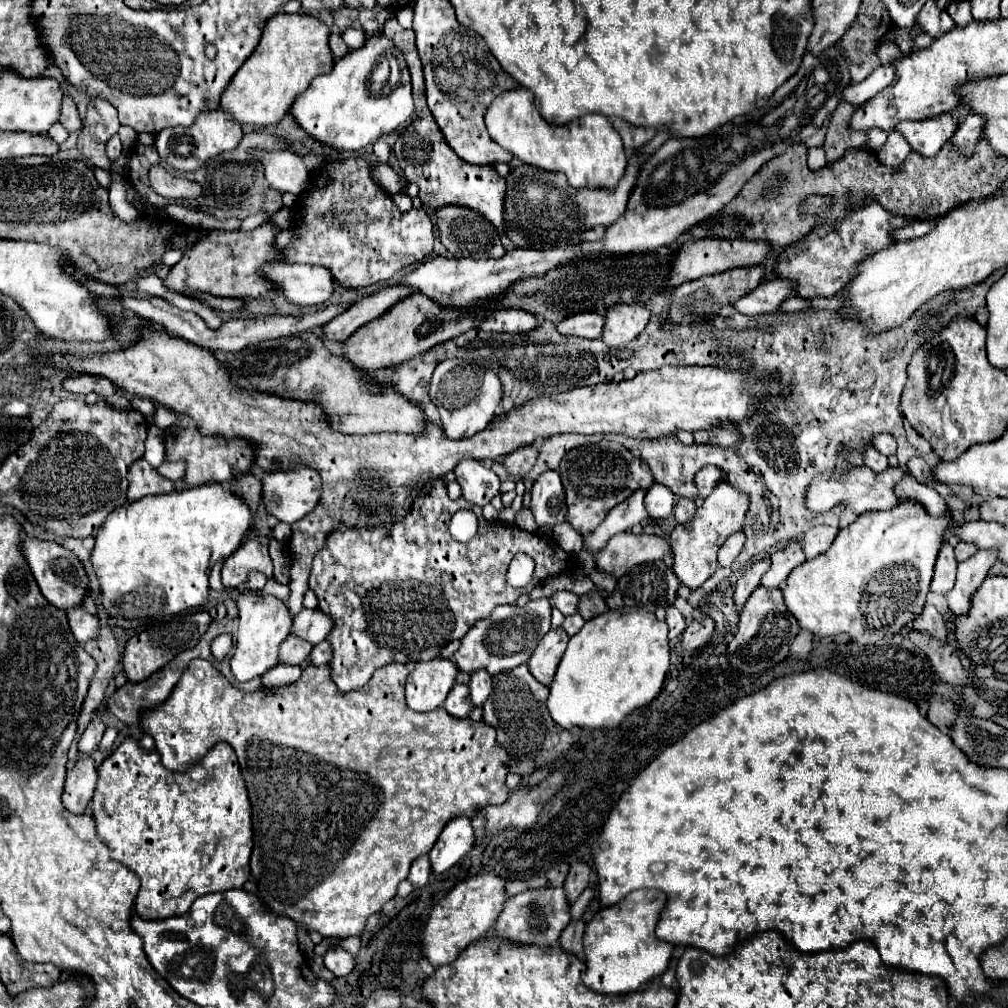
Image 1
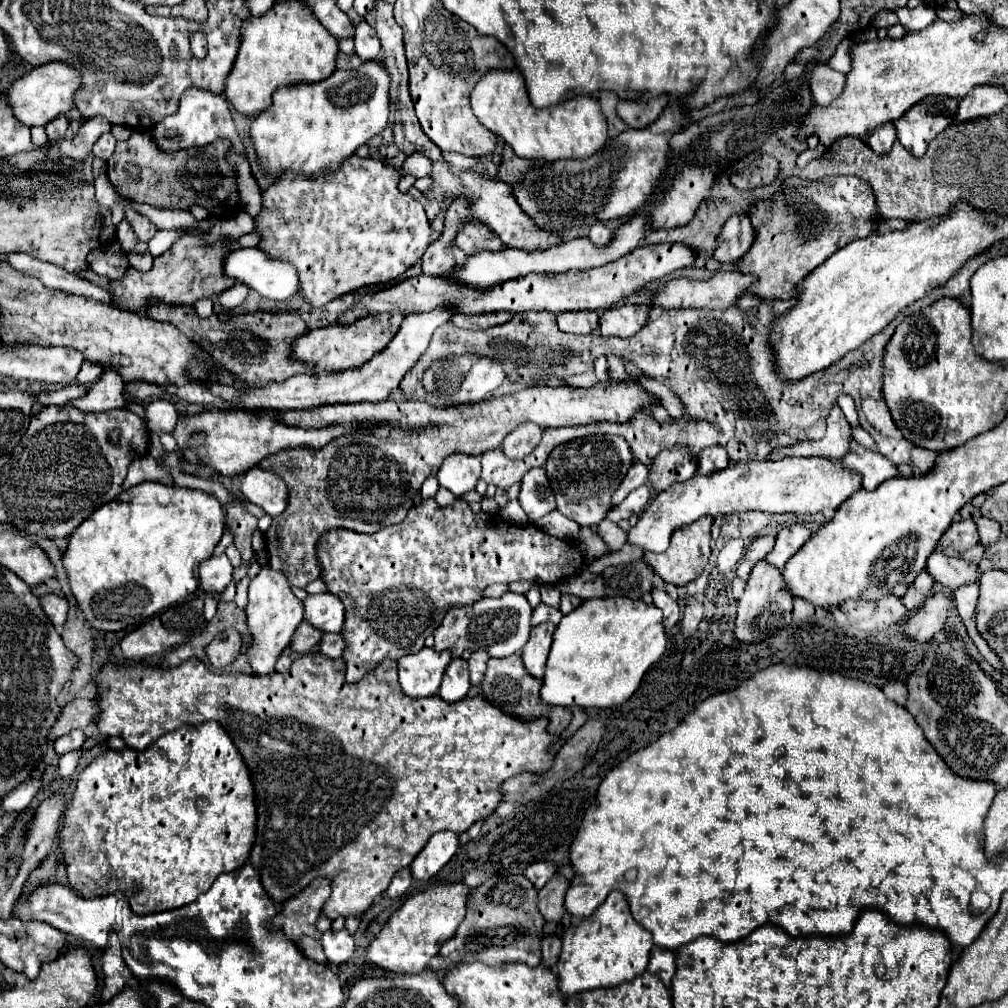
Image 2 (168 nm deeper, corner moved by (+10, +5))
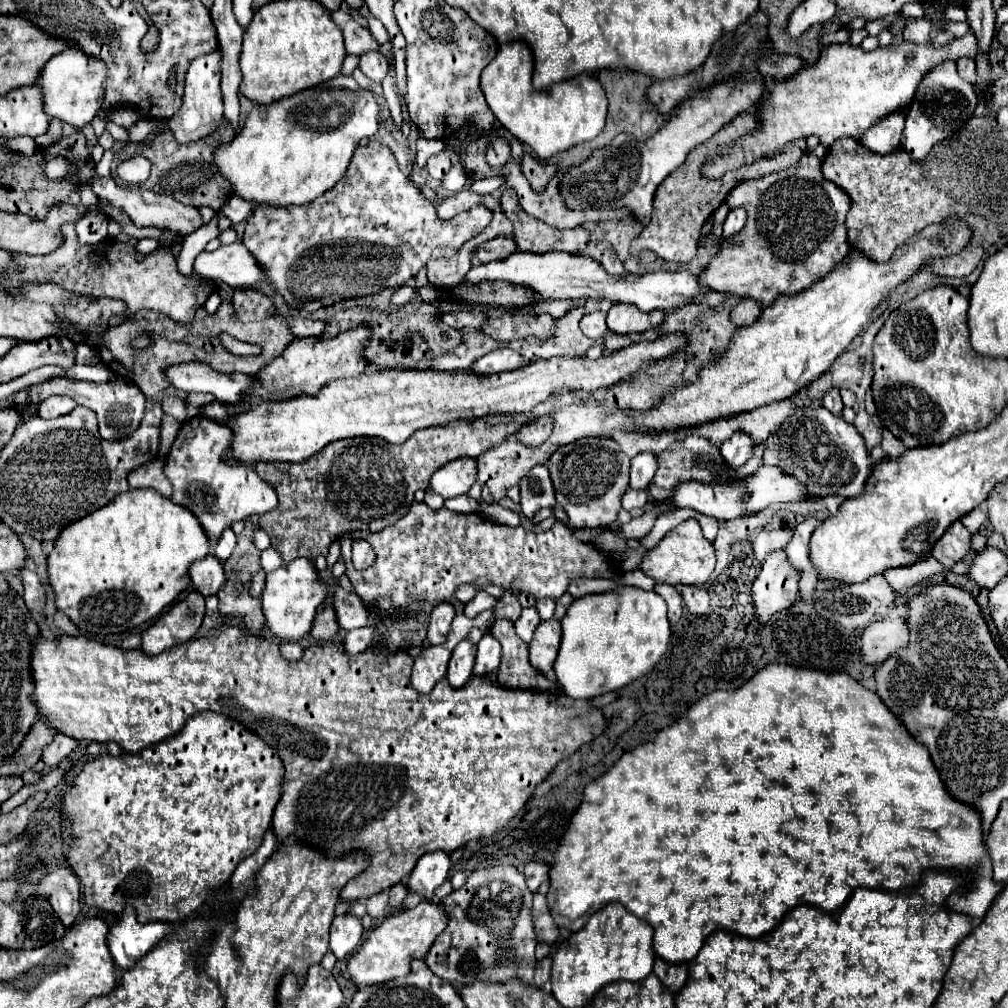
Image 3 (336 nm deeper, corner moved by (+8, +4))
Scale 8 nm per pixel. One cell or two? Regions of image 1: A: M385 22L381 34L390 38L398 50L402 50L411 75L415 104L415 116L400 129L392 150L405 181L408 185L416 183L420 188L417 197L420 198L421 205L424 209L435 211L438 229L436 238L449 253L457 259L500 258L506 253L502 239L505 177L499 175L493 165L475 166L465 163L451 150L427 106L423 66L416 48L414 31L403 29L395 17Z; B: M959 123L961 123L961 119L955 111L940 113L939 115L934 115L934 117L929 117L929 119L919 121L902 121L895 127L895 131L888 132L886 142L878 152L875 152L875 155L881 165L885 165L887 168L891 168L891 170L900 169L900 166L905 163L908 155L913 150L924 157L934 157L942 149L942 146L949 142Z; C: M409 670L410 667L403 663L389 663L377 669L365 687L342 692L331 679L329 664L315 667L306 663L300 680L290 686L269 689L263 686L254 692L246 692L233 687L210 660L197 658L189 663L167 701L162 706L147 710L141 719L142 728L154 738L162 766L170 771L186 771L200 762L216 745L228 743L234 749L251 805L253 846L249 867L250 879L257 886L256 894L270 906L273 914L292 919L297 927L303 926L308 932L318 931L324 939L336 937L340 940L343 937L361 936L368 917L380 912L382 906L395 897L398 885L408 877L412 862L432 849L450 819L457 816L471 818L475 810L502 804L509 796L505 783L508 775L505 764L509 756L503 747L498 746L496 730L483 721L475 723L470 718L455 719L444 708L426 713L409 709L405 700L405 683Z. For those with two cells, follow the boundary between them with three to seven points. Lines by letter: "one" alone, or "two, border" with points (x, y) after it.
A: two, border (434, 210), (439, 206), (450, 203), (467, 206), (481, 214), (501, 233)
B: two, border (895, 130), (904, 139), (913, 149)
C: one

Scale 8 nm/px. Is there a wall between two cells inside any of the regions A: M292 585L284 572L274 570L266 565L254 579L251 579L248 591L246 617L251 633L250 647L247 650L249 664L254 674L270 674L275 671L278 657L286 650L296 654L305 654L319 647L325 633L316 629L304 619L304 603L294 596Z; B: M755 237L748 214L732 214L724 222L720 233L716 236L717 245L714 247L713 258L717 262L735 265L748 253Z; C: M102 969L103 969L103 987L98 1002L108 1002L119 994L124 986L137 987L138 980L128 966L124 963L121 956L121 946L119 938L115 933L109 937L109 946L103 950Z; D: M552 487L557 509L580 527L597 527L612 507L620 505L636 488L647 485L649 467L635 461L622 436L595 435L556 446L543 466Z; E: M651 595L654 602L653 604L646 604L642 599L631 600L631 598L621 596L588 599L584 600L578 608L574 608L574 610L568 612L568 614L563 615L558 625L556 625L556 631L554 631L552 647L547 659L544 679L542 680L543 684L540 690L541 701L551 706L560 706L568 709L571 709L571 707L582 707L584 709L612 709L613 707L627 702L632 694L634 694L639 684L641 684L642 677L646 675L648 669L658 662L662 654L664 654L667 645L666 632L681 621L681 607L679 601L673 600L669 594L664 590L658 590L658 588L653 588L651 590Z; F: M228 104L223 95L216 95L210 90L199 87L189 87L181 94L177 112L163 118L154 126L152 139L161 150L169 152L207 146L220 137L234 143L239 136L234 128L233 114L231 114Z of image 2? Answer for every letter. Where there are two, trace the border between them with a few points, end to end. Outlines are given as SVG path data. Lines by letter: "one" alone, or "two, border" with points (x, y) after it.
A: two, border (305, 619), (293, 632), (287, 647), (288, 649)
B: one
C: one
D: two, border (634, 460), (611, 495), (613, 506)
E: two, border (653, 604), (662, 614), (662, 624), (666, 631)
F: one

